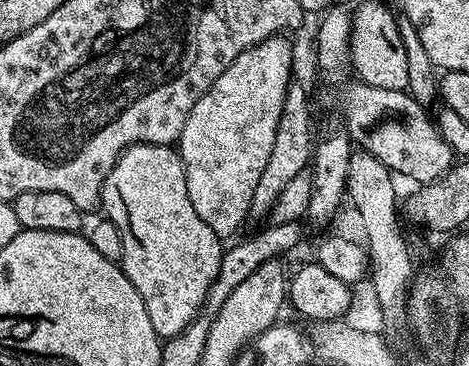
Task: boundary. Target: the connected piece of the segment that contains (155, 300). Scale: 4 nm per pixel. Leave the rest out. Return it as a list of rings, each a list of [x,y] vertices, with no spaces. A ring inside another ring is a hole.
[[[128,145],[117,156],[117,162],[111,167],[111,171],[103,183],[100,208],[102,210],[105,209],[104,216],[111,223],[115,223],[115,227],[123,239],[123,255],[119,264],[125,270],[127,279],[131,279],[131,283],[135,283],[135,291],[139,291],[139,296],[143,299],[143,307],[147,307],[147,315],[151,319],[151,327],[155,327],[158,337],[162,339],[179,335],[193,322],[198,313],[200,313],[201,308],[205,305],[207,291],[211,287],[211,283],[215,283],[215,275],[219,275],[219,263],[221,262],[223,252],[222,238],[217,237],[215,231],[211,231],[211,227],[207,227],[207,223],[203,223],[203,219],[199,219],[199,214],[195,212],[195,207],[191,204],[189,192],[187,191],[187,175],[181,162],[180,152],[168,145]]]

